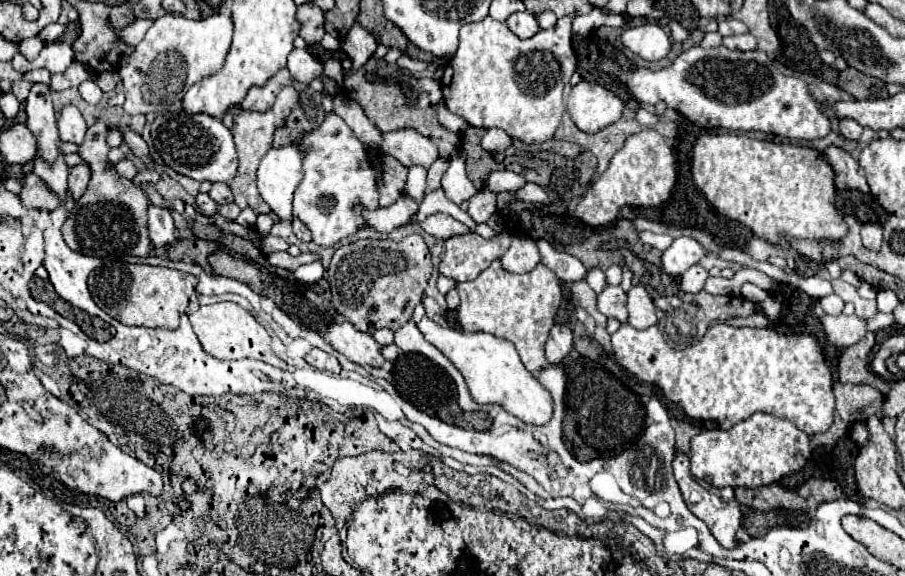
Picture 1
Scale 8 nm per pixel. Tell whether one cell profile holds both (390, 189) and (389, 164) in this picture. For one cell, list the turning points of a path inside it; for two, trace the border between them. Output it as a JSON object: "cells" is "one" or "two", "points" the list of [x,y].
{"cells":"one","points":[[392,177]]}

